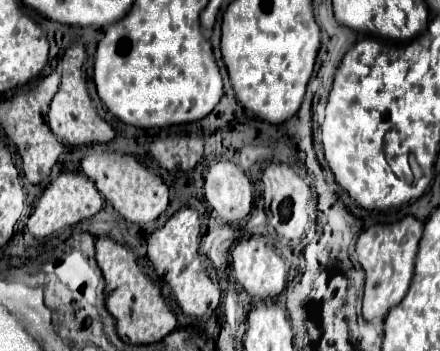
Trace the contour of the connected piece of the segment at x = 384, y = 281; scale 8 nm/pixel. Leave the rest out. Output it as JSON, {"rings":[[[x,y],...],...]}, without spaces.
{"rings":[[[406,216],[396,224],[374,224],[360,234],[356,242],[356,254],[366,272],[366,290],[362,304],[362,316],[366,322],[374,318],[384,318],[390,308],[400,304],[406,296],[414,274],[414,256],[422,238],[422,226],[424,224],[414,216]]]}

